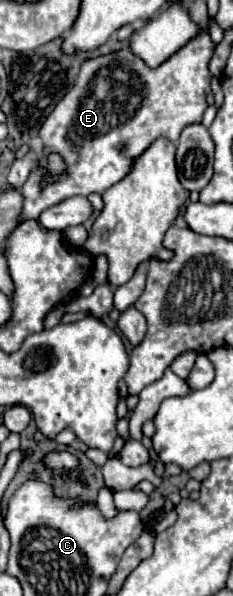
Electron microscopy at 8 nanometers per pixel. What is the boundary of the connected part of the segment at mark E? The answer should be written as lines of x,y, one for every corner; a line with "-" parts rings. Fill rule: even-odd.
204,32
204,36
196,36
192,44
180,48
180,52
176,52
172,60
160,64
160,68
144,68
144,64
128,52
128,48
82,62
76,88
60,100
56,112
48,116
40,130
44,148
64,152
72,172
68,172
68,180
52,184
52,188
44,188
44,192
40,192
40,188
36,188
40,172
34,168
20,190
24,202
18,224
36,220
44,208
50,208
70,196
88,196
92,192
102,194
130,172
134,158
156,138
164,136
176,142
184,126
200,122
208,108
206,94
210,92
212,78
208,62
212,54
214,44
208,32

